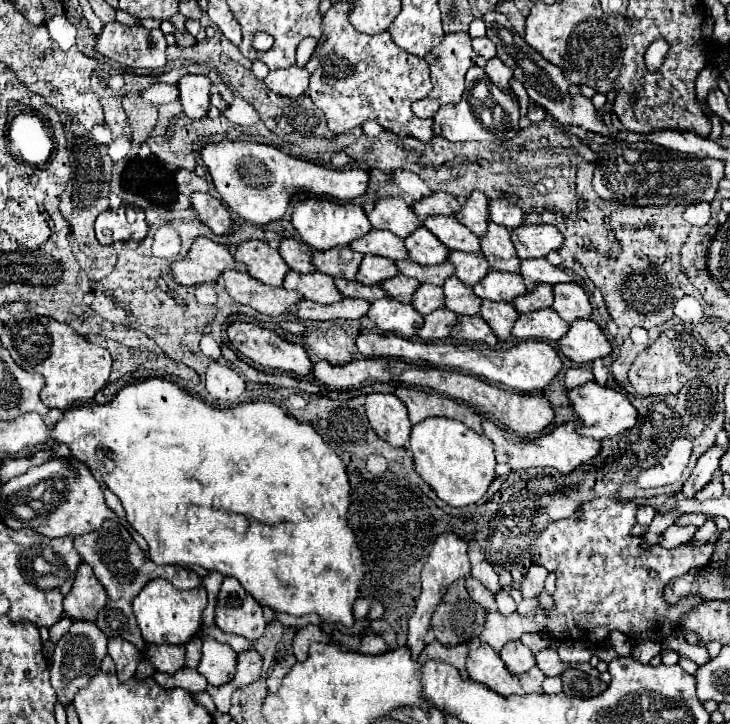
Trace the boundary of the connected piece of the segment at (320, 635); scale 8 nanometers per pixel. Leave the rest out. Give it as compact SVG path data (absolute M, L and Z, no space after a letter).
M308 624L308 626L300 628L298 634L296 634L296 638L294 638L294 644L292 644L292 646L294 646L296 658L298 658L298 660L306 660L308 648L310 648L310 644L314 644L314 642L332 642L332 644L338 644L338 642L334 642L334 640L330 638L330 634L322 632L320 626Z

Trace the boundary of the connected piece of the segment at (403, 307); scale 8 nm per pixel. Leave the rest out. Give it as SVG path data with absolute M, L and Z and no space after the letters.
M382 298L372 302L368 318L380 330L400 334L406 338L416 338L418 328L424 324L424 316L420 316L410 304L402 304L394 298Z

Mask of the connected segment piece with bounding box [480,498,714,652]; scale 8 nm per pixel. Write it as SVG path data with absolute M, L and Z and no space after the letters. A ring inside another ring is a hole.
M594 498L582 504L580 518L570 516L550 522L548 528L536 536L536 542L532 544L532 550L536 549L536 552L530 552L530 560L556 574L556 592L552 594L554 608L536 608L524 616L516 612L510 616L492 612L488 614L480 642L492 646L494 652L500 652L506 642L520 640L524 632L544 632L556 640L566 634L572 640L604 644L614 630L622 632L632 642L664 642L672 628L680 626L680 618L704 602L700 596L686 596L676 604L668 604L664 600L664 588L676 576L708 568L714 544L706 542L702 546L692 546L690 538L686 544L672 550L666 550L660 544L650 544L646 550L644 540L632 534L636 510L638 506L630 500ZM650 570L658 572L656 580L648 578Z

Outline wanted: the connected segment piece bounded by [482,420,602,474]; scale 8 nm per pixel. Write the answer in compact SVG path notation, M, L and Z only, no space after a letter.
M482 420L482 426L484 426L484 436L490 438L492 444L494 444L496 462L508 464L512 470L522 470L522 468L532 468L532 466L552 466L552 468L556 468L562 474L570 474L578 466L582 466L582 464L590 462L594 456L598 456L600 454L600 448L602 448L602 442L600 440L586 438L586 436L580 436L576 432L582 426L580 420L562 424L556 430L552 430L550 434L538 436L538 438L522 438L522 436L516 436L514 432L508 432L508 430L498 428L490 420Z

